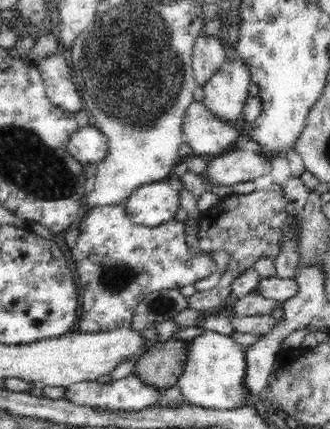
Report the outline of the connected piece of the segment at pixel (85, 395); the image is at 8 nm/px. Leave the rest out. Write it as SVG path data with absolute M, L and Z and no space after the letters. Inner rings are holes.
M135 374L127 375L123 379L97 379L95 381L83 381L70 385L65 390L64 398L75 405L83 405L86 408L97 409L97 411L112 412L143 412L147 408L161 406L157 400L161 397L161 391L153 385L145 385Z

